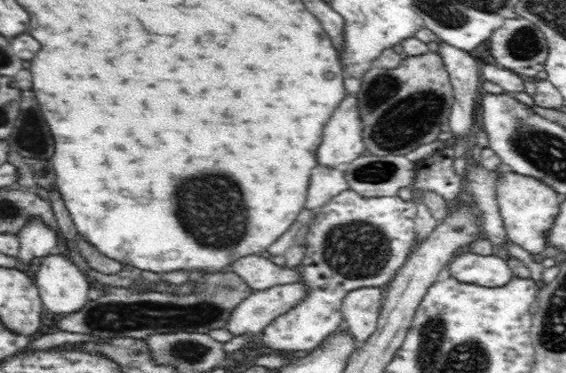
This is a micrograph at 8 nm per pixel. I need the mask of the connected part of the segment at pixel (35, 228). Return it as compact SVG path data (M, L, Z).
M40 217L29 221L18 236L20 252L16 259L20 269L26 269L34 258L44 258L56 251L58 236L41 222Z

